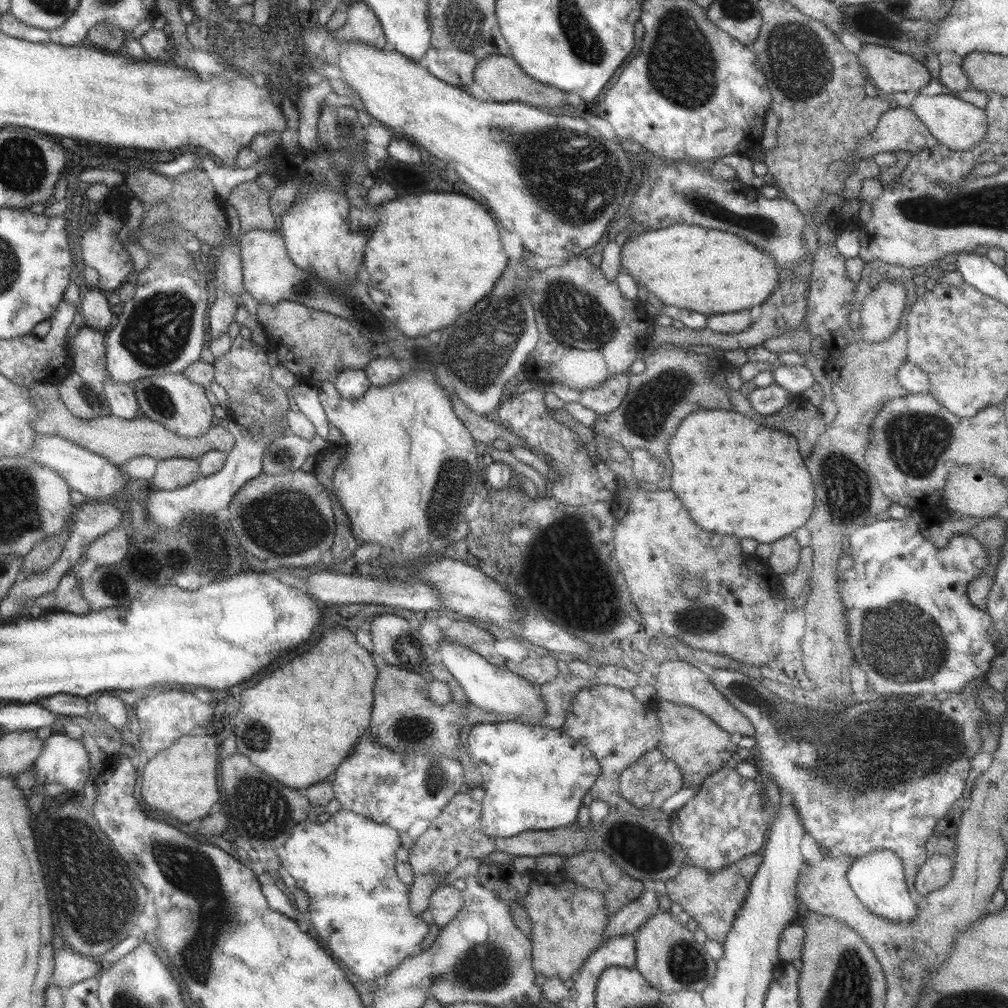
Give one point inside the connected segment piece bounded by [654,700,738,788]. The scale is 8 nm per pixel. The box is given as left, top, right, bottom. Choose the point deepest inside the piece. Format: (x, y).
(693, 742)

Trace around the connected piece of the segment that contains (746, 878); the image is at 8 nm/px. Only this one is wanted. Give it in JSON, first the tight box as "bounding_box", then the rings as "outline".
{"bounding_box":[664,850,761,945],"outline":[[[759,850],[759,854],[748,854],[715,873],[685,865],[673,879],[664,882],[664,894],[670,902],[678,904],[691,920],[695,920],[699,928],[706,934],[707,939],[722,945],[725,942],[727,931],[731,928],[736,910],[744,901],[748,885],[757,873],[761,855],[761,850]]]}

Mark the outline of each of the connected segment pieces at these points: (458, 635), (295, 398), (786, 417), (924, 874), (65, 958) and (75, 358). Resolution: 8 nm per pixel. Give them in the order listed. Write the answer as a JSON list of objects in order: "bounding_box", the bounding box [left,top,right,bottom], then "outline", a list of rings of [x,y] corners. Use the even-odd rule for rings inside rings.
[{"bounding_box":[443,620,507,667],"outline":[[[453,620],[444,630],[443,640],[462,644],[498,667],[504,666],[507,661],[506,658],[496,653],[494,636],[491,636],[484,626],[473,626],[469,622]]]},{"bounding_box":[288,381,329,439],"outline":[[[296,381],[288,395],[292,406],[311,421],[316,435],[326,439],[329,424],[323,407],[319,403],[317,390]]]},{"bounding_box":[765,394,827,458],"outline":[[[801,394],[793,396],[785,408],[765,417],[767,428],[785,430],[799,442],[799,454],[805,458],[827,425],[821,419],[819,408]]]},{"bounding_box":[914,855,953,897],"outline":[[[929,855],[915,876],[914,888],[923,897],[941,888],[953,876],[953,859],[943,855]]]},{"bounding_box":[49,947,103,990],"outline":[[[67,947],[63,949],[53,950],[54,967],[51,978],[49,979],[49,985],[57,985],[59,988],[64,990],[69,988],[76,982],[97,976],[102,969],[103,965],[96,959],[88,956],[72,952]]]},{"bounding_box":[70,325,107,382],"outline":[[[81,325],[77,334],[71,338],[70,357],[72,371],[84,381],[107,382],[105,371],[104,332]]]}]

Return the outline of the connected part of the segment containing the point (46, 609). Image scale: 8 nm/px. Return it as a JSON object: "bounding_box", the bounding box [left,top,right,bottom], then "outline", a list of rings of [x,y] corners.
{"bounding_box":[34,570,90,614],"outline":[[[71,570],[63,573],[57,586],[47,594],[34,599],[42,613],[72,612],[72,614],[87,614],[90,611],[88,602],[83,598],[79,580]]]}

